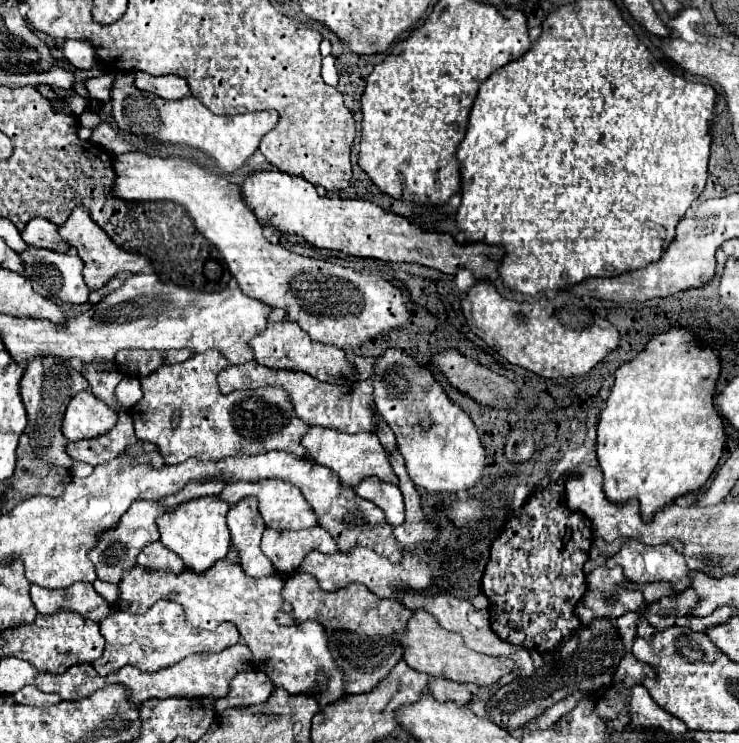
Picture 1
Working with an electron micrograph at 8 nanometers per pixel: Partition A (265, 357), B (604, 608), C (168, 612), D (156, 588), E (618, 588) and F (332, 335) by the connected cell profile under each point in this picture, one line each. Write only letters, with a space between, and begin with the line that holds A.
A
B E
C
D
F

